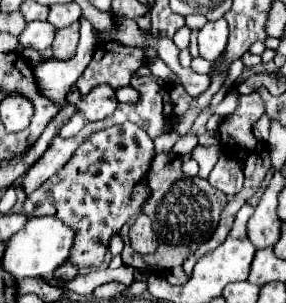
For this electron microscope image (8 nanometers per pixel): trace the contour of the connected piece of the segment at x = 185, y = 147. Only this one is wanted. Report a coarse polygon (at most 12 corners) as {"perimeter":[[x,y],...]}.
{"perimeter":[[185,135],[171,153],[183,157],[195,149],[197,137]]}

